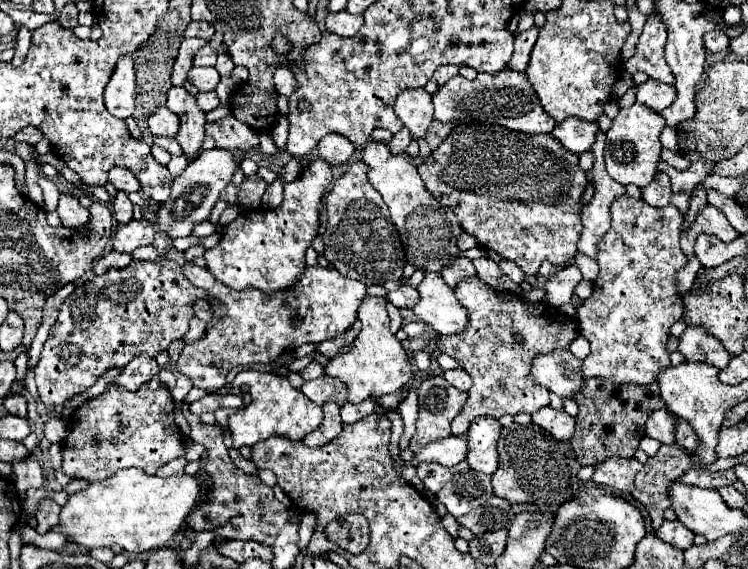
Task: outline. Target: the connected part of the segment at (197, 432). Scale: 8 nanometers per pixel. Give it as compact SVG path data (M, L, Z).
M182 401L180 407L192 427L194 443L202 443L206 447L206 457L204 457L200 475L206 479L208 489L210 489L210 495L206 497L206 505L200 505L200 509L196 509L196 511L192 511L192 515L188 515L188 519L186 519L188 525L198 531L212 529L220 537L226 537L226 539L258 541L262 545L272 545L278 535L278 529L288 519L286 505L274 497L272 489L266 487L260 481L260 477L246 475L232 463L232 459L228 455L228 447L224 445L224 431L220 425L202 423L198 415L190 413L186 401Z

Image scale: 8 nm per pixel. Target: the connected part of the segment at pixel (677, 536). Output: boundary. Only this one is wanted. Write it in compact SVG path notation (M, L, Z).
M664 521L662 527L656 531L656 537L660 537L662 541L680 547L680 549L688 549L692 547L692 539L694 539L694 531L688 531L688 527L684 527L684 523L676 521Z

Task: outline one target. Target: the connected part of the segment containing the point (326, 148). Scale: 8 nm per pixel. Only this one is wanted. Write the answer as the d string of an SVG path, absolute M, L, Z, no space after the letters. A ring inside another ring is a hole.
M332 133L332 135L326 135L324 139L320 139L318 153L330 165L346 165L348 157L354 153L354 145L348 139L344 139L342 135Z

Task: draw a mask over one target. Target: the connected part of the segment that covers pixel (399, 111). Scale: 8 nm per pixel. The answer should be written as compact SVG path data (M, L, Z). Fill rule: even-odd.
M406 89L398 95L394 113L404 123L404 127L410 129L412 137L420 139L426 135L426 129L434 119L432 95L426 89Z

